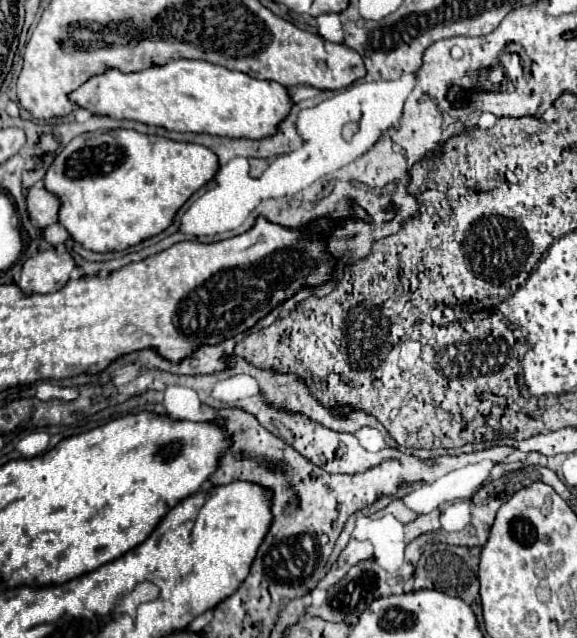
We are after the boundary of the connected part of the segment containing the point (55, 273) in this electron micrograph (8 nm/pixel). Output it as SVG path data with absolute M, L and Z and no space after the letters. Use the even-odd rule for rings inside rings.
M45 250L23 262L21 278L17 286L25 294L55 292L67 284L73 268L75 268L75 262L69 252L57 254L55 250Z

